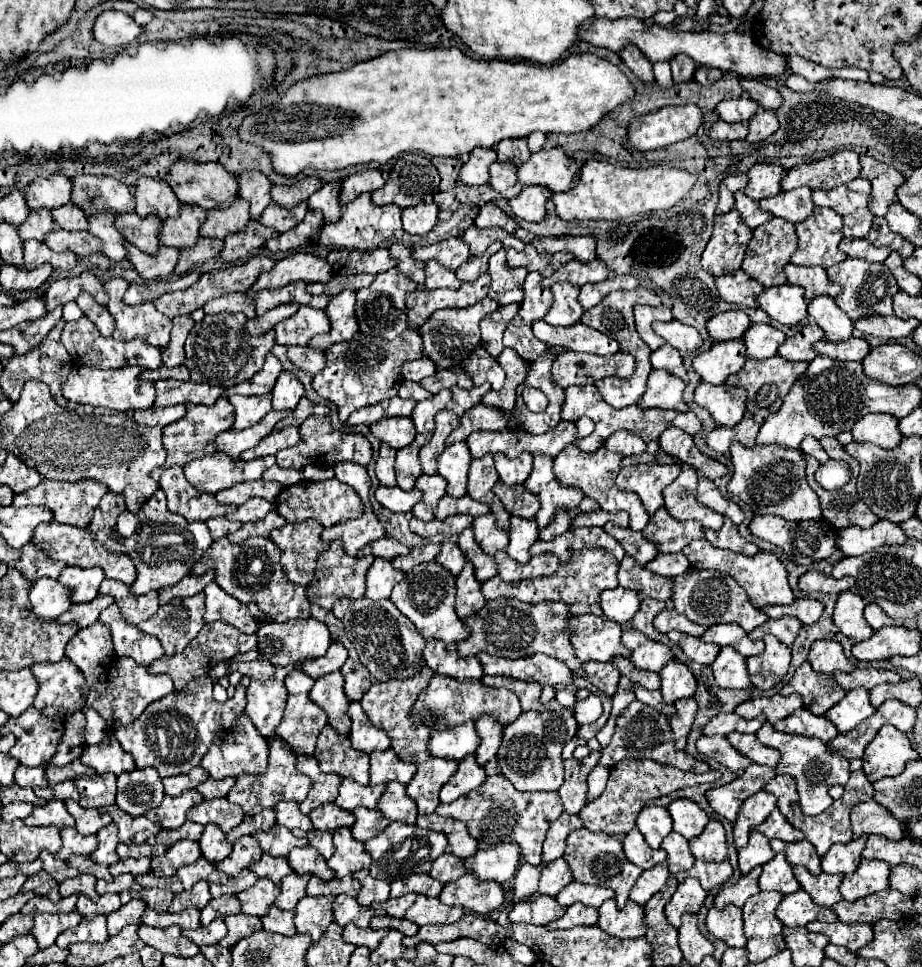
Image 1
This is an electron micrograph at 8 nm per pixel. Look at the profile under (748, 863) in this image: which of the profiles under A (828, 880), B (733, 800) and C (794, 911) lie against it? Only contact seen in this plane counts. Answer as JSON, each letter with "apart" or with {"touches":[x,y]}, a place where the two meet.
{"A":"apart","B":"apart","C":"apart"}

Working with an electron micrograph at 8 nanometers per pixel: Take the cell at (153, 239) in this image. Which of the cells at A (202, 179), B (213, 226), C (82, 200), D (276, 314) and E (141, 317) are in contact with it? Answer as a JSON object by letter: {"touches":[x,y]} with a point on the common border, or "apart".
{"A":"apart","B":"apart","C":{"touches":[125,214]},"D":"apart","E":"apart"}

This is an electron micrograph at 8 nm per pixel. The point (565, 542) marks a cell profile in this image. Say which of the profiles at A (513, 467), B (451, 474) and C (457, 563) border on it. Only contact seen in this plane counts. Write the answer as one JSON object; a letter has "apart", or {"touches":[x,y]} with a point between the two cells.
{"A":"apart","B":"apart","C":"apart"}

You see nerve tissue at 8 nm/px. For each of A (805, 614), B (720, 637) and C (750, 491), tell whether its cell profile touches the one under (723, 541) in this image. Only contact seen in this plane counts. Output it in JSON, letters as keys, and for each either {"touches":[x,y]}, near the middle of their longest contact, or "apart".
{"A":"apart","B":"apart","C":"apart"}

